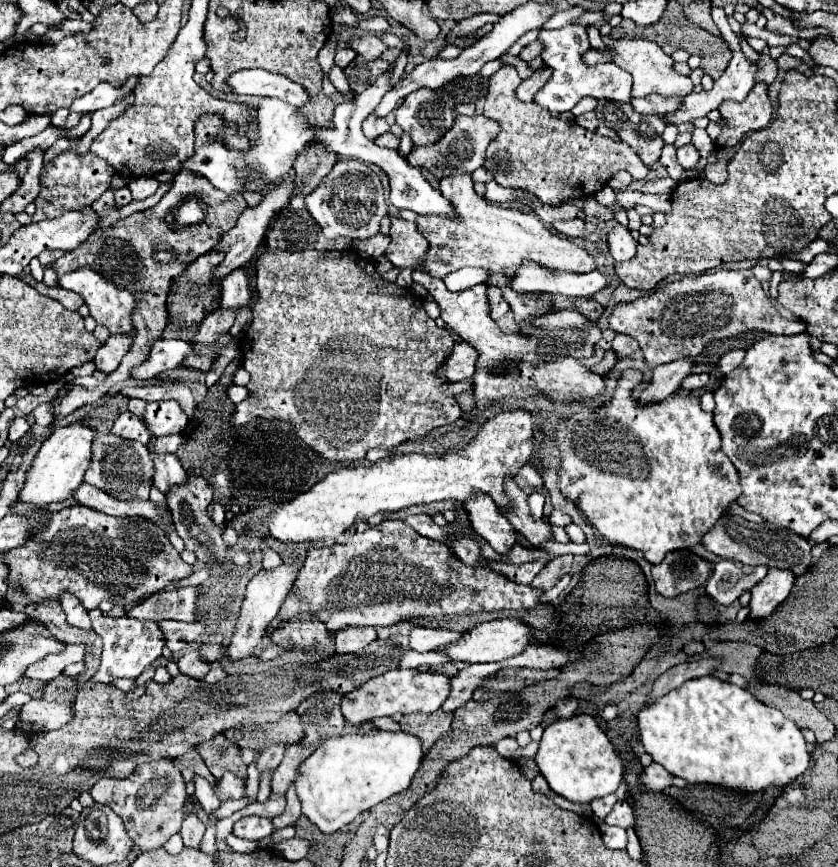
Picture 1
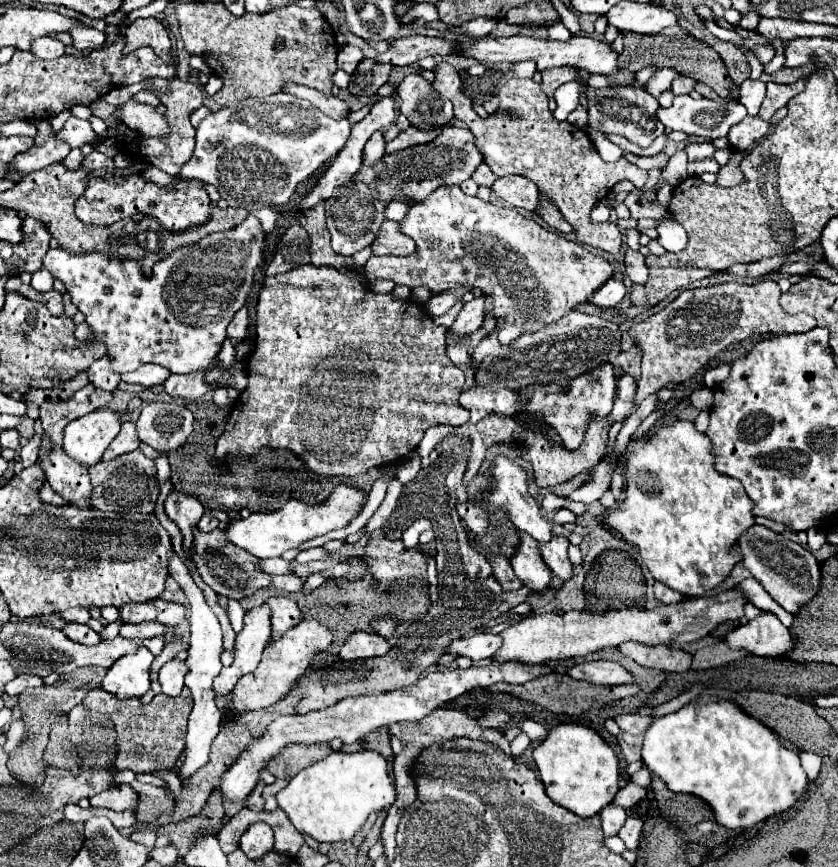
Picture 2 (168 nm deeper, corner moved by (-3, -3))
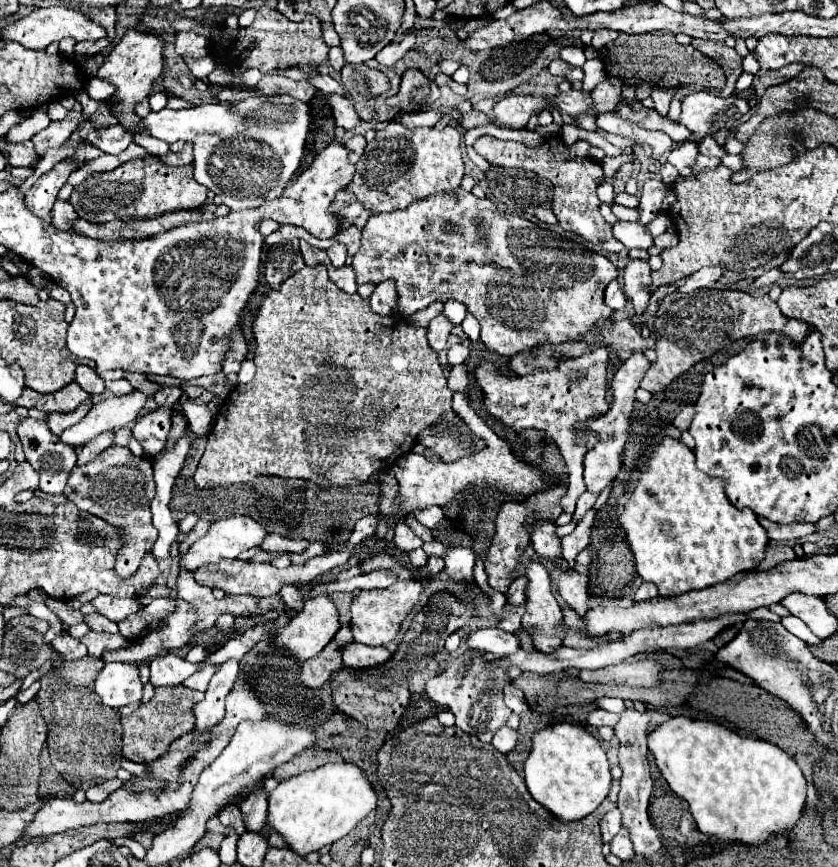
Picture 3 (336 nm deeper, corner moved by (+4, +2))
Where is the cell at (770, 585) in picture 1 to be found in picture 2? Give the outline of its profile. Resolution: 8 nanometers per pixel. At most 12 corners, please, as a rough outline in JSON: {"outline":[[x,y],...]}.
{"outline":[[761,612],[725,640],[733,650],[783,656],[789,630],[773,612]]}

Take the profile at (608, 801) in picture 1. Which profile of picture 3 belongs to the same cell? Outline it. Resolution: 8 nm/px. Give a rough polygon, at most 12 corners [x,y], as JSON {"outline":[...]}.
{"outline":[[612,809],[600,821],[602,841],[610,843],[620,831],[621,813]]}

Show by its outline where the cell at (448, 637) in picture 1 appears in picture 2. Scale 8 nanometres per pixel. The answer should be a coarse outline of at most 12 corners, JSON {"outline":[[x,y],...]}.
{"outline":[[493,634],[453,640],[447,654],[469,660],[491,658],[501,646]]}

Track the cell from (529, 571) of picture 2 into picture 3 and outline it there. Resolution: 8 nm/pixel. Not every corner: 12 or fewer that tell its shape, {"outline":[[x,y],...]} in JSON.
{"outline":[[540,561],[526,565],[528,601],[524,627],[542,627],[534,649],[556,651],[562,611]]}

